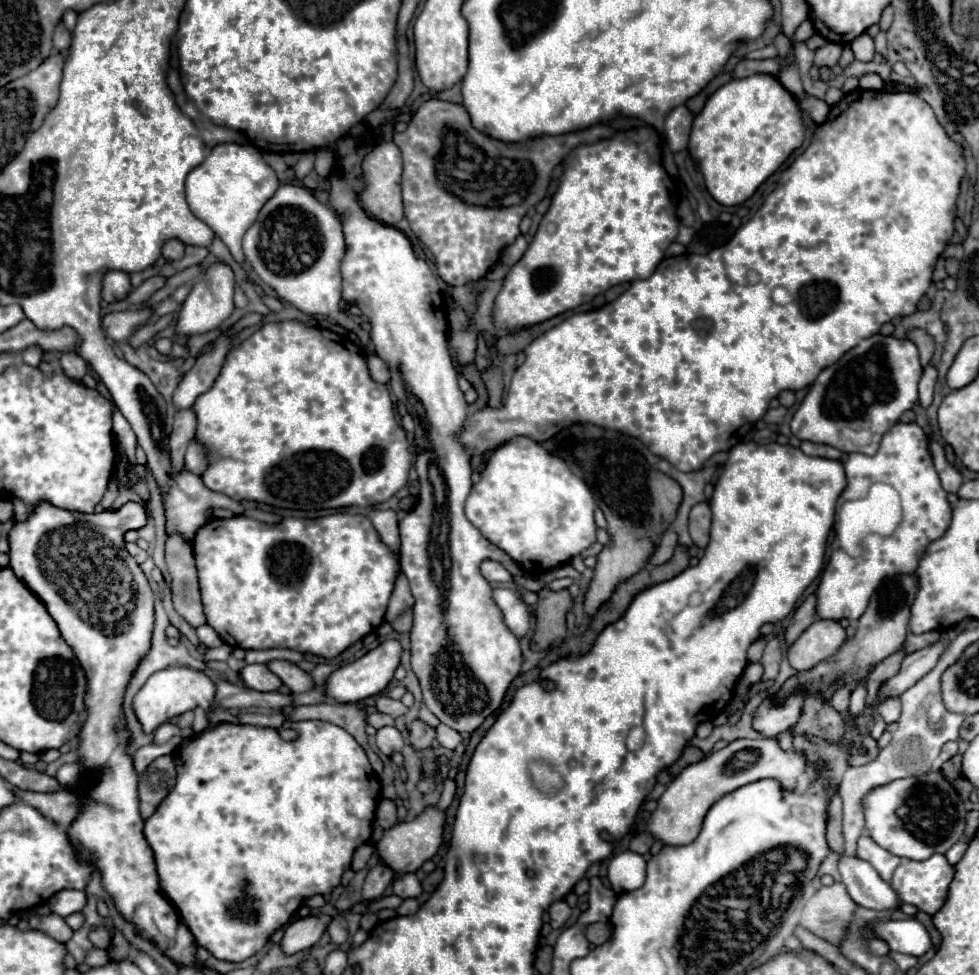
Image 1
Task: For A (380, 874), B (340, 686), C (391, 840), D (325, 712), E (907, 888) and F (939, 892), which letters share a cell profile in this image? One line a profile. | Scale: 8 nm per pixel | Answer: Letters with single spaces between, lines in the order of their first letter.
A
B
C
D
E F

